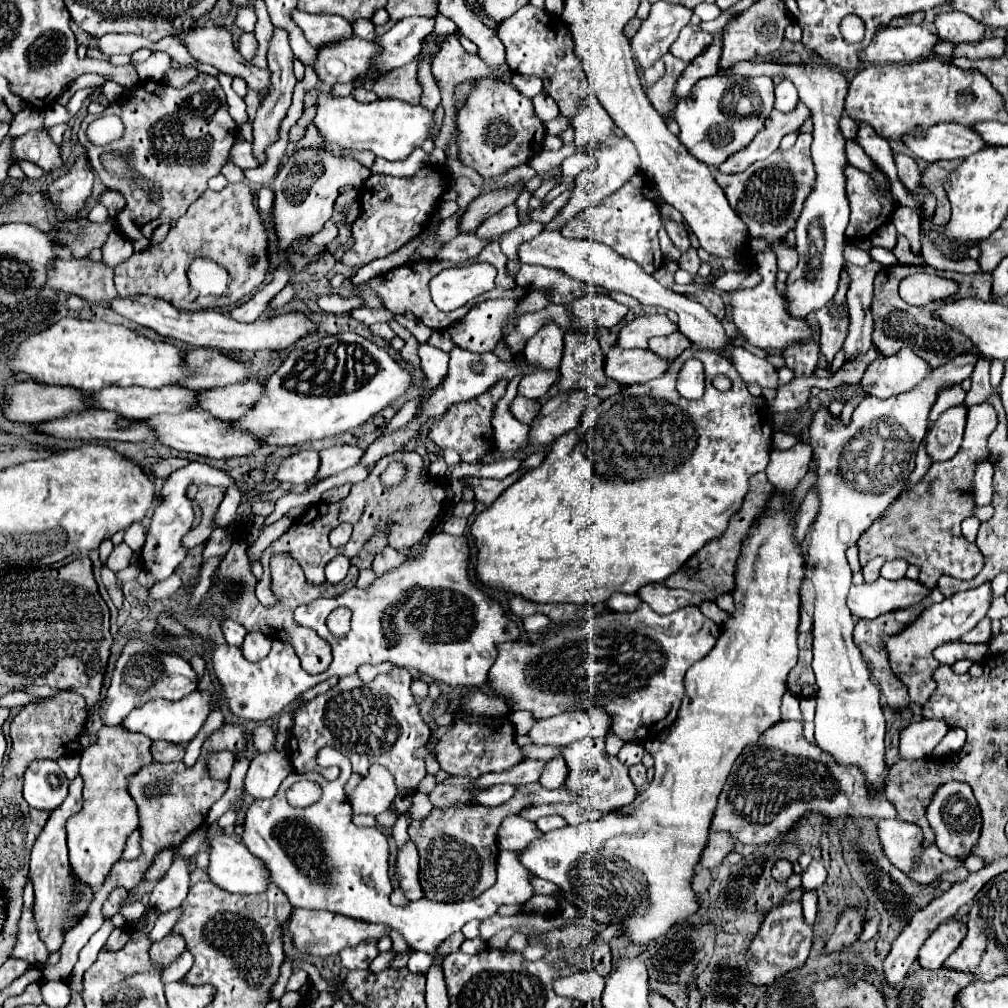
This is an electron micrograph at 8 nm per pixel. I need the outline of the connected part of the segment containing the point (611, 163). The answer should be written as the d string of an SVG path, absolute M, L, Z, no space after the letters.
M588 98L582 102L578 114L572 120L574 130L576 130L576 138L574 144L578 148L586 148L586 154L592 154L596 158L596 168L594 170L584 170L574 178L576 188L572 190L570 200L566 202L566 206L554 216L554 220L550 224L544 226L544 230L562 230L562 226L566 226L572 218L576 218L576 214L584 212L588 206L600 206L600 202L614 194L630 176L634 176L640 170L640 158L636 154L636 146L632 144L632 140L628 136L618 136L614 132L616 124L612 122L612 118L608 118L608 112L600 106L600 102L596 98Z

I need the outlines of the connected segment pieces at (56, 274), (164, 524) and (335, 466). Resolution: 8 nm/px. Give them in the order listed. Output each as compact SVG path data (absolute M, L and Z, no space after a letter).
M58 258L54 268L48 268L48 286L66 294L76 294L90 304L108 304L116 298L112 270L102 262L90 260L62 260Z
M190 462L188 466L172 472L170 478L164 482L162 504L158 504L154 510L152 524L150 524L148 536L146 536L146 544L144 544L142 554L140 554L142 556L142 568L146 572L150 572L156 578L156 582L168 578L180 566L180 562L186 558L186 552L188 552L188 548L184 548L184 544L182 544L182 536L193 529L194 520L192 502L186 498L186 486L188 484L208 484L226 488L226 494L219 505L215 522L217 527L225 528L236 519L236 511L238 504L240 504L240 490L238 490L236 480L232 476L228 476L224 470L208 466L208 464L200 464L200 462Z
M348 444L322 450L320 452L320 470L316 474L316 480L324 480L332 474L338 474L338 472L358 464L362 454L364 454L364 450L360 450L358 446L348 446Z

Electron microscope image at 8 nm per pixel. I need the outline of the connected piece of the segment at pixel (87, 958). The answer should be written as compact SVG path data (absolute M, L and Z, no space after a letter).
M104 918L104 924L100 926L100 930L98 930L98 932L90 938L90 942L82 948L80 958L78 958L76 966L74 966L72 976L70 976L70 982L68 982L68 986L70 986L72 990L76 990L78 994L82 994L82 980L78 980L78 978L82 978L82 976L84 976L84 972L88 970L88 966L96 960L98 952L102 950L104 942L108 940L108 936L110 936L110 932L112 932L112 930L114 930L112 920L110 920L110 918Z

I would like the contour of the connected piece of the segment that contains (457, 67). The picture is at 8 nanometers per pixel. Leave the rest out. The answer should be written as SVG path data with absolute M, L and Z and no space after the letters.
M446 38L441 50L437 53L432 62L431 71L436 80L438 80L438 88L440 88L440 94L442 94L442 106L444 106L444 110L446 110L444 122L442 122L442 126L440 126L440 134L438 134L438 138L434 140L434 144L436 144L440 150L446 152L448 142L450 142L454 130L456 130L456 108L454 108L454 102L452 102L452 86L456 86L456 82L464 82L464 80L472 80L472 78L500 77L511 72L511 69L508 63L505 62L495 70L489 67L485 62L482 62L480 56L468 54L468 52L462 48L462 44L460 44L458 38Z

